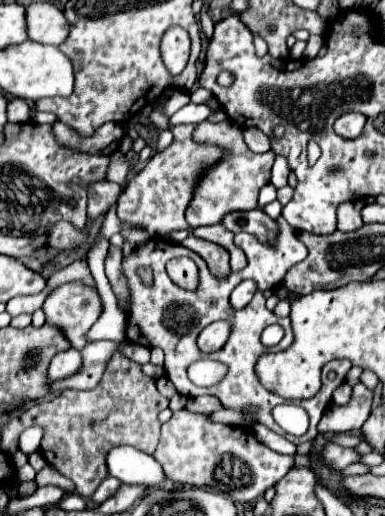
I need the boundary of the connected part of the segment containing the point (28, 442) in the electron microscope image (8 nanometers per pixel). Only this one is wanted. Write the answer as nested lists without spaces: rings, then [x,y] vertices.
[[[26,428],[22,434],[20,434],[20,450],[24,454],[32,454],[32,450],[36,452],[40,448],[40,440],[42,440],[44,432],[42,428]]]

